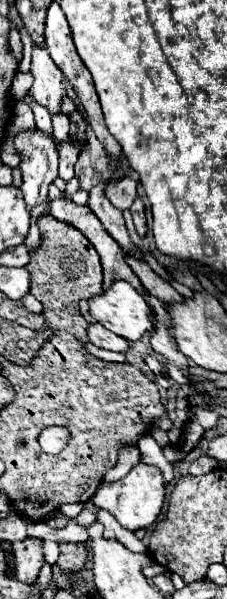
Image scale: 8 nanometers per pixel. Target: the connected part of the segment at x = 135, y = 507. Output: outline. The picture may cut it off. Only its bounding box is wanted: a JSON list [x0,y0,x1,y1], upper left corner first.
[91,463,165,531]

